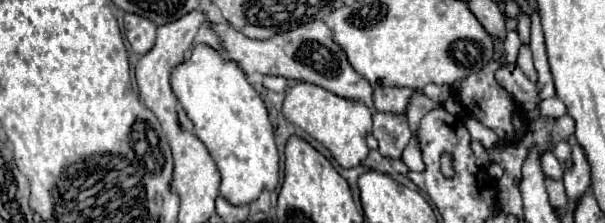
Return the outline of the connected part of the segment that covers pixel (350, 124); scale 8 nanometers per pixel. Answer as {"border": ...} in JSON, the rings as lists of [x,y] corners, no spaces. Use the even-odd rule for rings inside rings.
{"border":[[[298,81],[286,91],[282,113],[290,123],[304,129],[310,137],[330,149],[330,153],[342,167],[360,165],[370,151],[366,137],[372,133],[372,111],[360,101],[334,95],[328,89],[306,81]]]}

